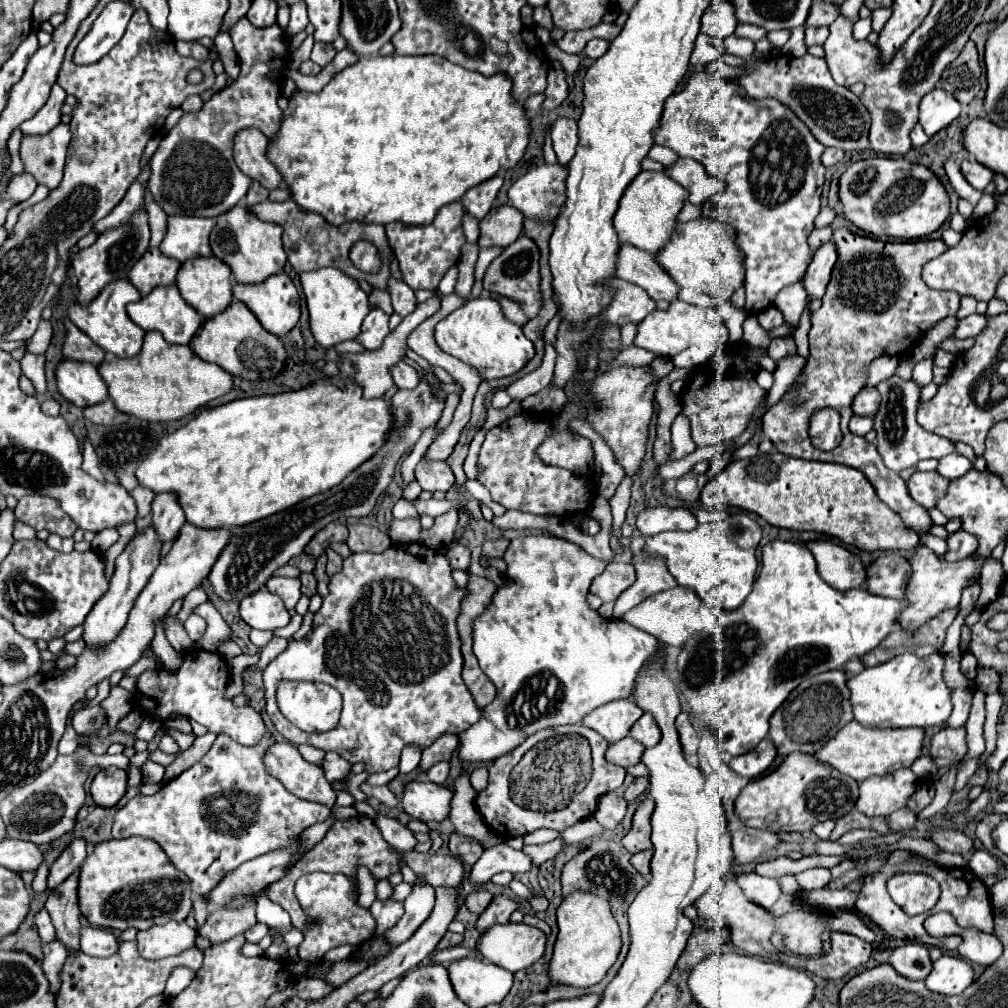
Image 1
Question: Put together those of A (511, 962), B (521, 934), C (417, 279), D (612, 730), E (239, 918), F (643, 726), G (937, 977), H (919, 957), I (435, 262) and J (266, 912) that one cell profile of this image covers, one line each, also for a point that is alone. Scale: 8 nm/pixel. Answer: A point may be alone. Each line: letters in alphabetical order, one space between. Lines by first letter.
A B
C I
D
E
F
G
H
J

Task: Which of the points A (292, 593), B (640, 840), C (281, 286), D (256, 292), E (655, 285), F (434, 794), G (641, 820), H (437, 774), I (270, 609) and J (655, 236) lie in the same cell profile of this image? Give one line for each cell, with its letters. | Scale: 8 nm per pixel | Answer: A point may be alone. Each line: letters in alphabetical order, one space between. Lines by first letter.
A
B G
C D
E
F
H
I
J

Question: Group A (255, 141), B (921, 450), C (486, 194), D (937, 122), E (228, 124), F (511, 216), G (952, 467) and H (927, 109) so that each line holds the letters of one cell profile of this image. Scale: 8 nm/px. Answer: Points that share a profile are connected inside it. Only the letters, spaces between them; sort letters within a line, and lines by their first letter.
A
B
C
D H
E
F
G

